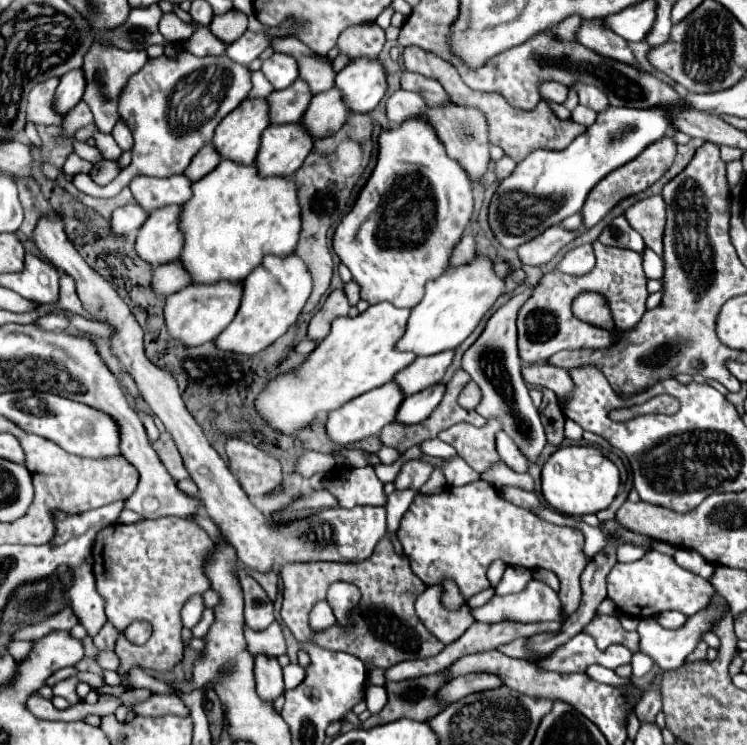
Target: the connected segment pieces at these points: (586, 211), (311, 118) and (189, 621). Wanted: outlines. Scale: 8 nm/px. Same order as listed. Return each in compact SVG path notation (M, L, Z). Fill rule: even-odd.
M662 137L658 141L654 141L650 147L646 147L646 151L642 151L642 155L638 155L638 159L632 159L630 163L626 163L626 167L620 167L618 171L612 171L606 179L602 179L602 183L598 183L598 187L594 187L594 191L588 195L586 199L586 207L582 207L582 217L584 217L584 227L594 227L596 223L600 223L622 199L638 195L642 191L646 191L650 185L654 185L672 165L676 157L676 143L672 141L672 137Z
M332 87L330 91L314 95L306 119L302 119L302 125L310 131L310 135L318 137L328 137L334 135L350 117L350 111L344 103L344 95Z
M192 595L184 609L182 609L182 623L186 629L192 629L200 619L202 619L202 611L204 611L204 599L202 595Z

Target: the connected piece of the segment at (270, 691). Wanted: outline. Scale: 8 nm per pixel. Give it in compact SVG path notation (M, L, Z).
M258 655L254 665L254 675L256 675L256 693L262 701L272 703L284 693L282 667L278 665L278 659Z

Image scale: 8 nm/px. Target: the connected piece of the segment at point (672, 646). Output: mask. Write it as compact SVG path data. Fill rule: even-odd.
M710 605L710 607L702 609L702 611L698 611L696 615L688 617L686 625L680 627L680 629L674 629L674 631L660 627L652 617L650 617L650 619L640 619L640 623L638 623L638 633L640 633L640 651L646 653L646 655L650 655L650 657L654 659L654 663L660 665L660 667L666 669L666 671L670 671L670 669L680 669L680 667L684 665L686 657L688 657L688 655L696 649L696 645L702 641L704 633L712 631L714 625L722 619L722 615L724 615L726 609L728 609L728 605L726 605L726 607Z

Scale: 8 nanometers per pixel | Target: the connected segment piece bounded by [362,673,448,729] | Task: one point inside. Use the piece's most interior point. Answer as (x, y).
(414, 699)

